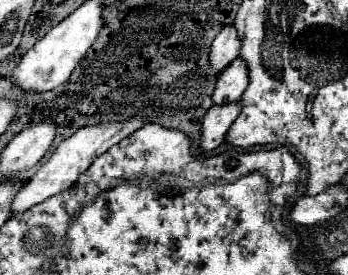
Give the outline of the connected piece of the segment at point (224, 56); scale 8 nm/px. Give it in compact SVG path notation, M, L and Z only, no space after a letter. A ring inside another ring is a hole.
M227 25L221 29L221 33L213 39L211 45L211 53L209 53L209 61L213 63L213 67L217 67L217 71L223 71L241 51L241 35L237 33L235 25Z

